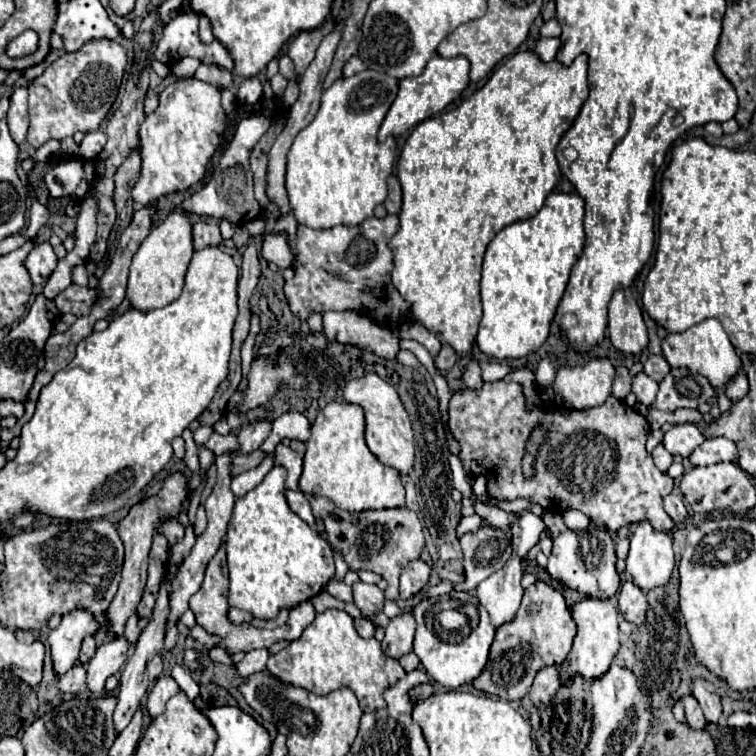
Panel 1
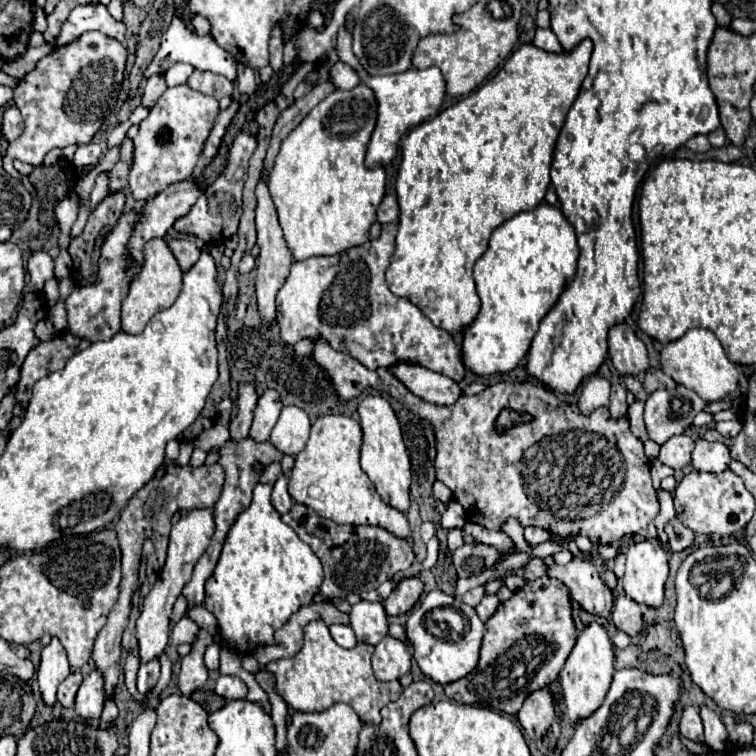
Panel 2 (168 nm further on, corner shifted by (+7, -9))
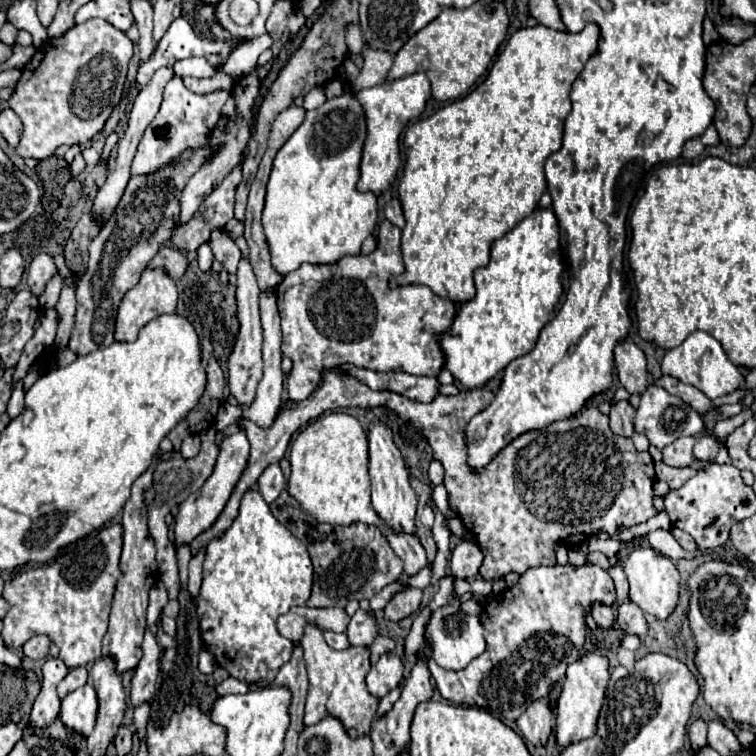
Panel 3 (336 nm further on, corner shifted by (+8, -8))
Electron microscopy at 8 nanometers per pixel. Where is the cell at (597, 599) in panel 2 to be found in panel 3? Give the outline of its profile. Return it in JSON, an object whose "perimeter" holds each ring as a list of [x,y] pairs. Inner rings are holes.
{"perimeter":[[[599,602],[591,604],[591,616],[595,618],[597,626],[601,626],[601,628],[611,628],[613,626],[613,610],[605,604],[599,604]]]}

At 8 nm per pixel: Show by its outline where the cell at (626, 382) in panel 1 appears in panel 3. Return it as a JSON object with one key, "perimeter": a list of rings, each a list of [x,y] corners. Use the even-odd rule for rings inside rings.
{"perimeter":[[[619,400],[611,404],[609,420],[611,420],[611,430],[619,436],[631,436],[633,434],[633,418],[635,418],[635,408],[627,400]]]}

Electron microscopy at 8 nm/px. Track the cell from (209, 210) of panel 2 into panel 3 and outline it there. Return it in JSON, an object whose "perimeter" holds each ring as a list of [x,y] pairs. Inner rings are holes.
{"perimeter":[[[237,164],[227,178],[203,200],[201,208],[195,216],[185,224],[173,230],[171,244],[179,250],[191,252],[197,250],[201,244],[209,242],[213,230],[223,230],[225,224],[233,218],[235,208],[235,190],[241,184],[241,164]]]}

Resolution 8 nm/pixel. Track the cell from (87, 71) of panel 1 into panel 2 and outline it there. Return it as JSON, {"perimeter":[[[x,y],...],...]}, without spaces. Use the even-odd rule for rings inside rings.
{"perimeter":[[[86,31],[76,41],[54,47],[14,89],[14,105],[20,109],[26,127],[22,135],[8,145],[6,155],[36,167],[42,165],[46,153],[54,147],[62,149],[90,143],[118,101],[124,65],[124,43],[100,31]]]}

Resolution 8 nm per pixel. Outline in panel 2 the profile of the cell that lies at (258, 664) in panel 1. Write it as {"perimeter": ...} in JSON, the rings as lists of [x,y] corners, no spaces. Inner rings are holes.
{"perimeter":[[[220,675],[216,681],[216,689],[214,689],[220,697],[224,699],[244,699],[248,693],[246,683],[240,677],[232,677],[232,675]]]}

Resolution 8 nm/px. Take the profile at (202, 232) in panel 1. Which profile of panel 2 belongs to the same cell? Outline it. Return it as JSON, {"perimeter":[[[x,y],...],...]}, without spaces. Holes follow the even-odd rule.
{"perimeter":[[[184,237],[184,239],[172,239],[172,241],[168,241],[168,247],[170,247],[172,255],[176,257],[176,261],[178,261],[178,265],[180,265],[180,269],[182,269],[184,273],[186,273],[186,271],[198,261],[198,257],[200,257],[200,251],[198,251],[196,243],[194,243],[192,239],[188,239],[188,237]]]}

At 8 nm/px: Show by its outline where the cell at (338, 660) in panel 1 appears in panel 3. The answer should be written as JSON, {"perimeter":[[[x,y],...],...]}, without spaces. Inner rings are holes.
{"perimeter":[[[315,624],[305,626],[305,636],[301,640],[301,648],[305,652],[305,664],[309,674],[309,696],[305,702],[305,724],[317,724],[321,718],[333,714],[341,718],[343,726],[347,728],[349,736],[369,734],[371,722],[377,714],[379,698],[371,696],[365,686],[365,676],[371,668],[371,652],[369,648],[355,648],[349,646],[347,650],[333,650],[327,646],[323,638],[323,630]]]}

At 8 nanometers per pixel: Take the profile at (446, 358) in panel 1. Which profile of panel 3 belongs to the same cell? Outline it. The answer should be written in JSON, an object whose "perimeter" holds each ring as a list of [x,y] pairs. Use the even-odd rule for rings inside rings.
{"perimeter":[[[383,220],[379,224],[379,244],[375,248],[375,252],[363,256],[343,256],[341,260],[333,262],[333,264],[301,264],[295,272],[289,272],[283,276],[283,282],[279,284],[277,288],[277,302],[279,302],[279,312],[281,312],[281,330],[283,330],[283,354],[289,356],[293,360],[293,370],[287,378],[287,392],[289,392],[289,400],[291,402],[301,402],[305,400],[319,384],[319,376],[325,368],[333,368],[333,366],[339,366],[339,364],[353,364],[357,368],[369,368],[369,370],[403,370],[403,372],[409,372],[409,374],[423,374],[423,376],[439,376],[439,372],[443,370],[445,366],[445,352],[441,348],[441,334],[445,330],[451,328],[453,324],[453,318],[455,318],[455,304],[451,300],[445,300],[445,298],[439,298],[431,292],[431,288],[427,286],[401,286],[401,288],[395,288],[391,290],[387,286],[389,282],[389,276],[393,274],[401,274],[403,272],[403,260],[401,260],[401,250],[399,250],[399,240],[401,240],[401,230]]]}

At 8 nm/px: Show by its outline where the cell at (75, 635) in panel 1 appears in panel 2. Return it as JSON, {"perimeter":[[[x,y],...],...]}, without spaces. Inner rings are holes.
{"perimeter":[[[54,637],[52,643],[44,647],[42,661],[38,667],[38,683],[40,683],[40,691],[42,691],[42,701],[48,707],[52,707],[56,703],[56,689],[68,675],[70,675],[68,657],[66,657],[60,641],[56,641],[56,637]]]}

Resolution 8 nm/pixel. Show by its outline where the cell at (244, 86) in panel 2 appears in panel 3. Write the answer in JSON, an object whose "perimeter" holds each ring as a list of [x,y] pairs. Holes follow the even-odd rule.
{"perimeter":[[[263,34],[261,38],[253,42],[241,42],[233,48],[229,60],[223,64],[223,72],[229,74],[233,80],[247,76],[247,72],[253,72],[257,68],[257,58],[261,52],[265,52],[269,46],[273,46],[273,40],[269,34]]]}

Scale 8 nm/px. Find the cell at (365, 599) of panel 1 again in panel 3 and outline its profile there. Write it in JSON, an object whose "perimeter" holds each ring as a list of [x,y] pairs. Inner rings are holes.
{"perimeter":[[[357,610],[349,622],[347,636],[351,646],[371,646],[373,640],[379,636],[379,622],[367,610]]]}

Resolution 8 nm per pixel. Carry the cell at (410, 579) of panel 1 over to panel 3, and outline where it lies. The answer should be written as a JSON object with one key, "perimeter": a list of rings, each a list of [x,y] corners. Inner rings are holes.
{"perimeter":[[[405,588],[397,594],[393,594],[393,598],[385,606],[385,618],[399,622],[401,618],[419,610],[421,598],[423,598],[423,590],[419,590],[419,588]]]}

